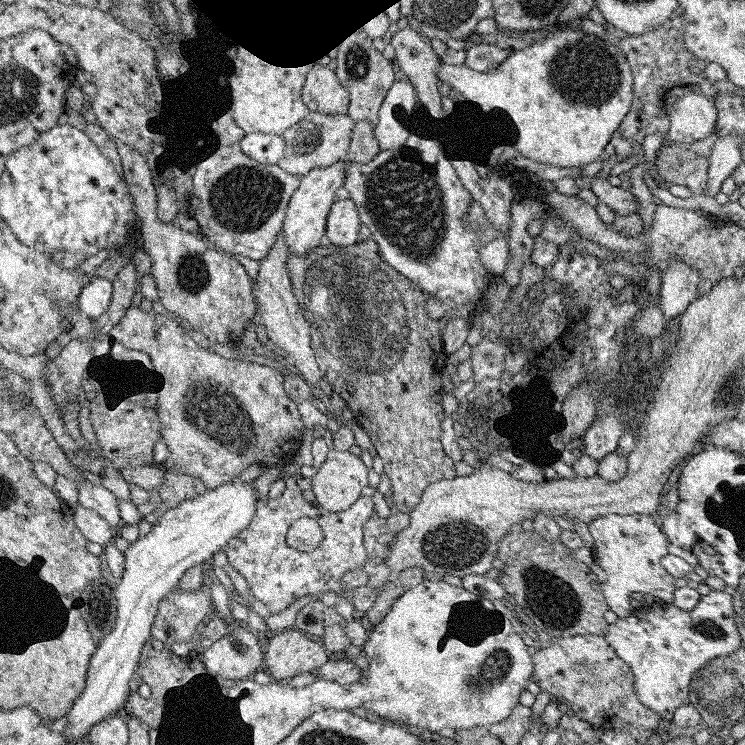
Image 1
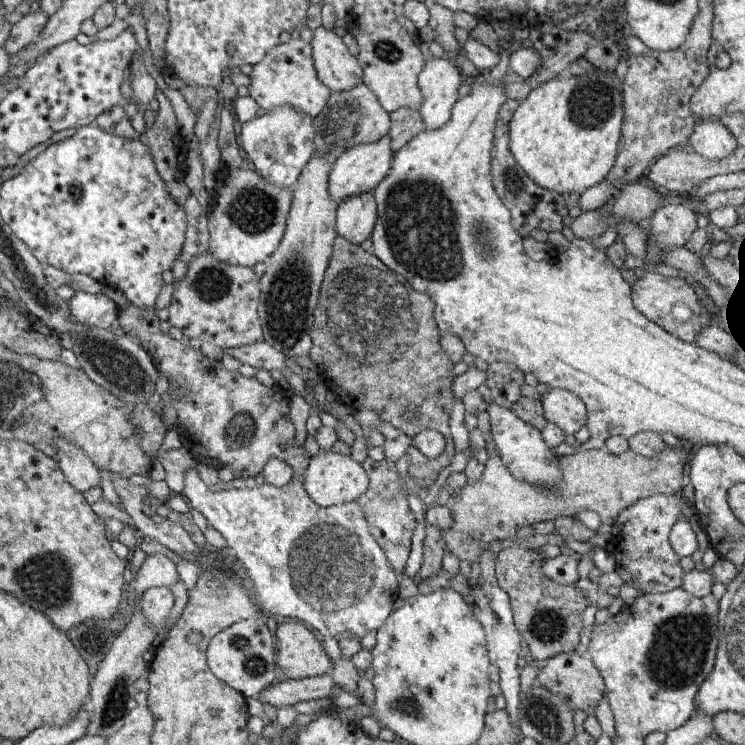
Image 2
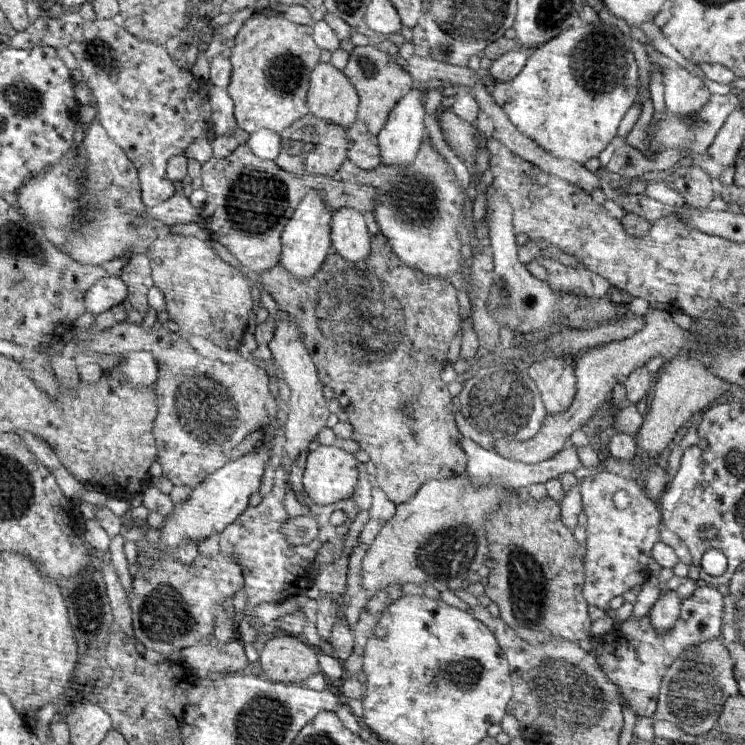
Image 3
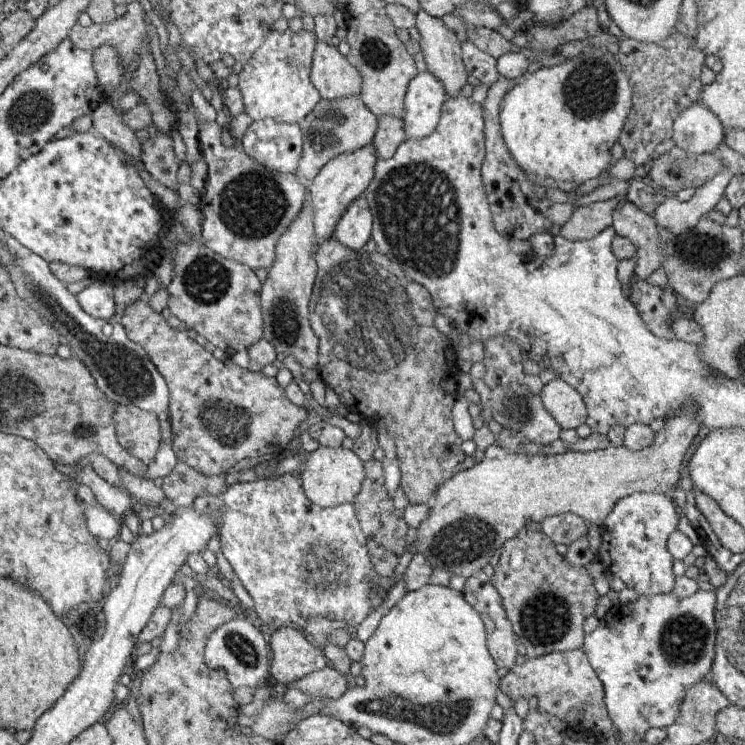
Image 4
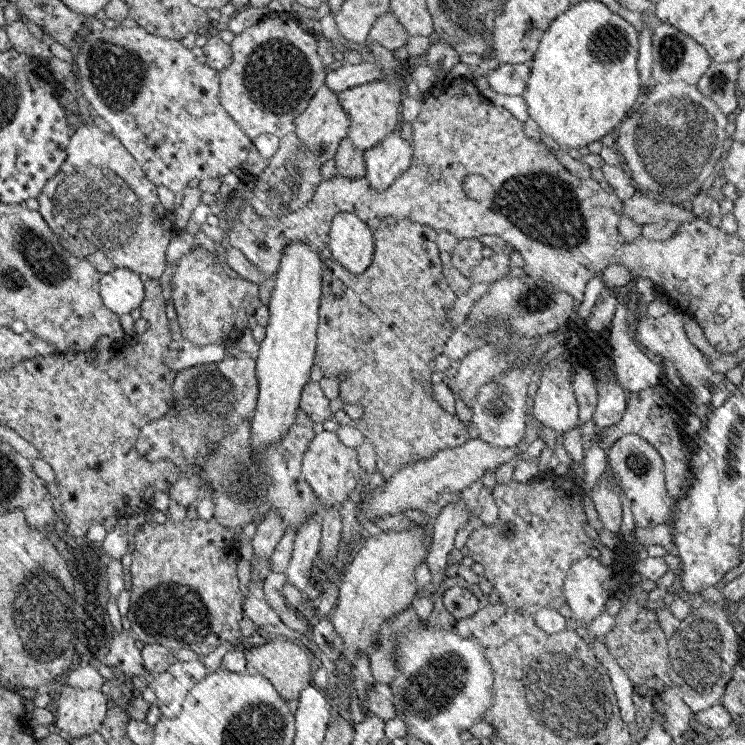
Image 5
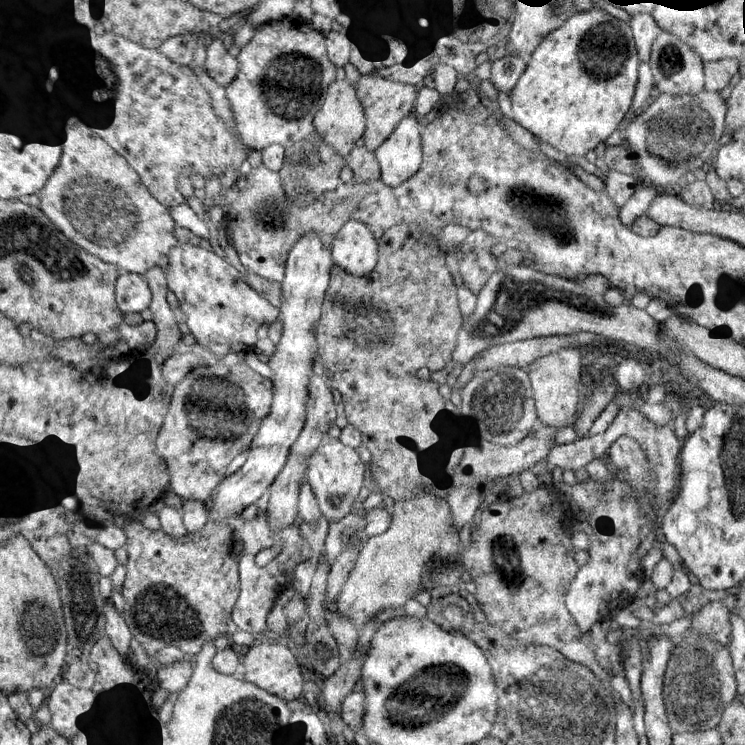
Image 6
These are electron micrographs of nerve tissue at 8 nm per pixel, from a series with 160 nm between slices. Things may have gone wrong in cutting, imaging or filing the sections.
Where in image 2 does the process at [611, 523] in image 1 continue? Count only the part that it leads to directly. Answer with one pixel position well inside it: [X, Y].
[640, 536]

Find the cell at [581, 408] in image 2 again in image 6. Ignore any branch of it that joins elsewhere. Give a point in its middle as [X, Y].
[554, 379]

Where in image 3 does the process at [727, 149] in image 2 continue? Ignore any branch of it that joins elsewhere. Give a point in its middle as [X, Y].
[684, 94]

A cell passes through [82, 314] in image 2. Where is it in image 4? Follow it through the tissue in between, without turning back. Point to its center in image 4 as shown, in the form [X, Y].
[98, 300]

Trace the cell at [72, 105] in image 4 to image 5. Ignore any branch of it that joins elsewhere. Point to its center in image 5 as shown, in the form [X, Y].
[11, 137]

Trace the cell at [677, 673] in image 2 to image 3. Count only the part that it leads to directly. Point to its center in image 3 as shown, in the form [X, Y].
[636, 667]

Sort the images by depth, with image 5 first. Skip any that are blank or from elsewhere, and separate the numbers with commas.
5, 6, 3, 1, 4, 2

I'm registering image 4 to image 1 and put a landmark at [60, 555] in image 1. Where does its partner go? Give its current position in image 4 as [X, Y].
[60, 557]

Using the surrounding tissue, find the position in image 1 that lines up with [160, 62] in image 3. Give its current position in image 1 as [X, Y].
[150, 57]

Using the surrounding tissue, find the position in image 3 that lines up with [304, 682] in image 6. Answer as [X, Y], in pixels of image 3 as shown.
[315, 672]

